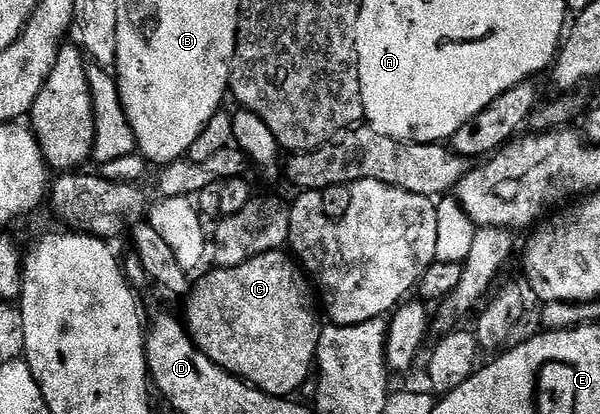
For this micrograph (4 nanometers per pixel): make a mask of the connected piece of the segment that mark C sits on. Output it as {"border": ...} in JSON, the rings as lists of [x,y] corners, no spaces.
{"border":[[[269,250],[239,266],[218,266],[199,282],[197,279],[185,299],[184,325],[196,345],[220,368],[277,398],[297,395],[294,393],[309,380],[310,369],[313,371],[316,366],[318,341],[324,327],[322,322],[318,323],[318,314],[314,311],[315,295],[313,298],[302,290],[293,261],[289,253]]]}

